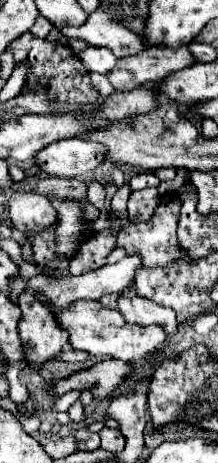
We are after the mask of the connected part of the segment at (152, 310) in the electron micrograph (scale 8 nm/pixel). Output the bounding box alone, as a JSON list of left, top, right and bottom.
[119,288,179,334]

